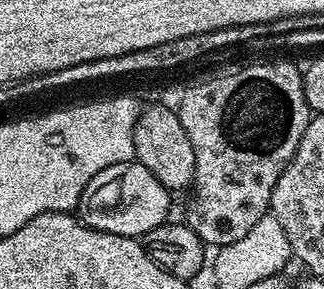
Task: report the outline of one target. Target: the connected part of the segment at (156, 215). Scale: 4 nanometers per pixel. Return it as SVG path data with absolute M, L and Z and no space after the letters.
M129 158L126 162L106 166L82 190L78 215L80 221L87 228L102 230L106 234L122 234L143 238L150 230L162 226L169 219L168 207L171 206L173 197L167 188L146 170L146 166L137 164L135 159Z

